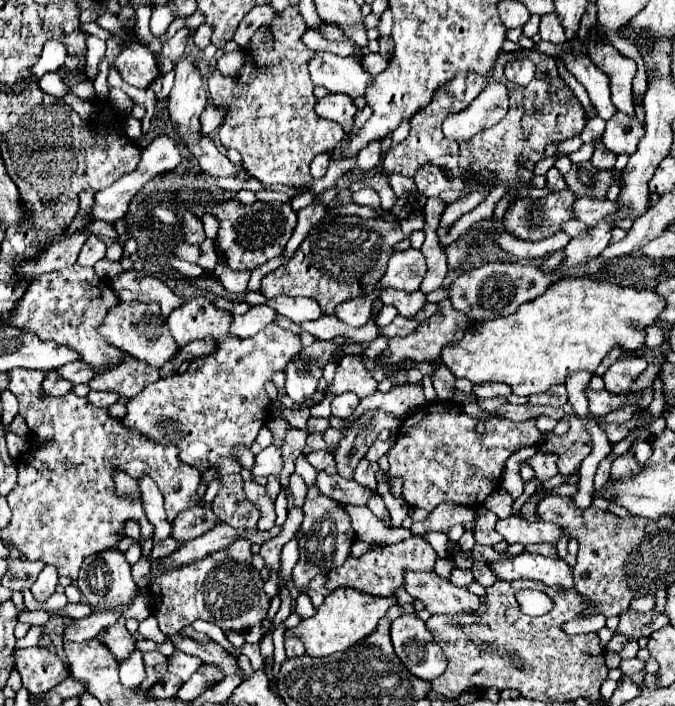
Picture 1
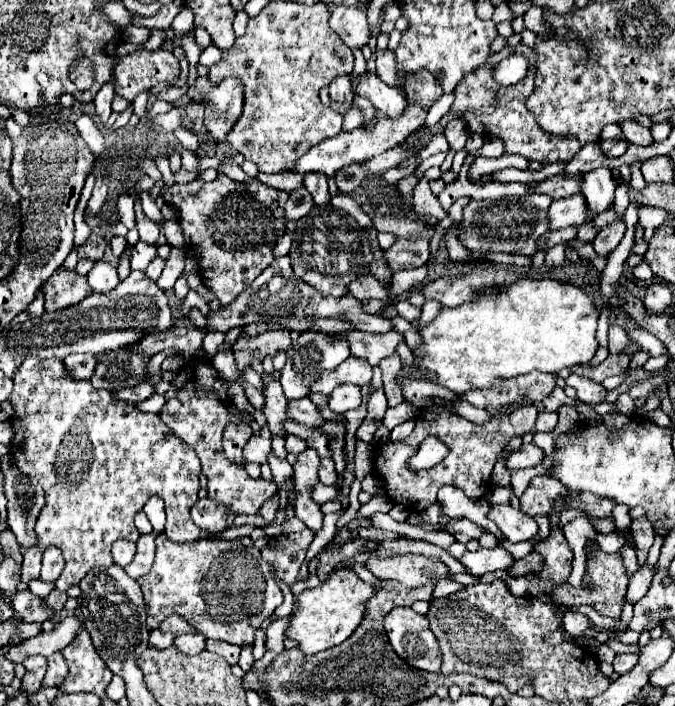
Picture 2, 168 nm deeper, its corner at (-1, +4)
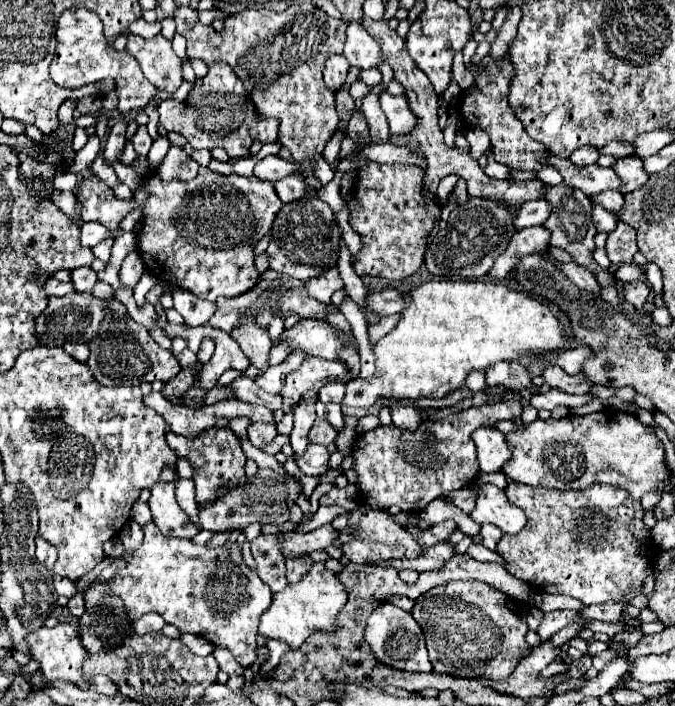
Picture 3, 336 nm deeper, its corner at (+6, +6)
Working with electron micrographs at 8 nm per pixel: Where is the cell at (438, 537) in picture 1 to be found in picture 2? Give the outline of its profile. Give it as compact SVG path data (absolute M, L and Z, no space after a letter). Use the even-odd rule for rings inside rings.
M314 484L312 486L312 492L310 492L310 498L316 502L316 504L324 504L324 502L330 502L330 500L338 500L338 490L336 488L328 488L324 484Z

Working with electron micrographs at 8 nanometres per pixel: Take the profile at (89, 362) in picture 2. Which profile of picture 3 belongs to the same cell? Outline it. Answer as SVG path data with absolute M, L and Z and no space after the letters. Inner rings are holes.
M67 342L65 346L65 352L67 354L71 354L77 362L87 362L87 358L89 358L89 346L87 344L79 344L79 342Z

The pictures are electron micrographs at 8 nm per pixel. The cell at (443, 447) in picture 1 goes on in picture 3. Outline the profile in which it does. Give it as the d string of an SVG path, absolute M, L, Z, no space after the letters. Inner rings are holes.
M497 402L455 412L443 420L421 422L415 432L397 430L395 426L377 426L371 432L359 434L353 446L353 468L359 476L359 492L363 500L373 500L369 506L399 506L403 512L419 514L433 498L447 496L453 490L475 484L479 466L471 434L479 426L493 428L497 422L513 420L521 414L521 402ZM423 432L433 432L437 442L433 446L423 442Z

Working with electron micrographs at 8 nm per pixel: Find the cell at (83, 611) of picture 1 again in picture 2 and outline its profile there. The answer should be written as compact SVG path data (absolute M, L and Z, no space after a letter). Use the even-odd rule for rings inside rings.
M28 590L26 592L18 591L16 596L12 596L12 606L24 622L40 622L42 624L54 616L54 612Z

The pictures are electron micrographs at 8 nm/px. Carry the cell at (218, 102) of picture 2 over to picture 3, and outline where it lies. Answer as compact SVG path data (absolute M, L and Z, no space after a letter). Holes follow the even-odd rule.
M227 64L211 66L203 78L197 78L193 90L183 102L175 102L171 98L163 100L159 104L159 122L168 132L183 134L193 148L211 150L221 146L231 158L247 156L253 140L261 140L263 144L277 142L277 120L257 118L253 114L253 102L249 102L241 80Z

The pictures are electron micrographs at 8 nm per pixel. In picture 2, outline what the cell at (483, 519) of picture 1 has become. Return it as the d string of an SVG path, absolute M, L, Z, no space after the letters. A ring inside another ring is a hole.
M462 518L462 520L450 520L446 524L446 530L462 544L466 544L470 538L480 538L482 534L482 528L478 528L474 522Z

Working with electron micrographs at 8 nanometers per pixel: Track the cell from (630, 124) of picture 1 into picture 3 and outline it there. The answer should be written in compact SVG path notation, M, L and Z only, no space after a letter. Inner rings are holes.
M585 146L585 148L581 148L581 150L575 150L575 154L571 154L569 160L575 162L577 166L589 166L589 164L597 164L599 156L601 156L601 154L599 154L599 148L595 148L595 146Z

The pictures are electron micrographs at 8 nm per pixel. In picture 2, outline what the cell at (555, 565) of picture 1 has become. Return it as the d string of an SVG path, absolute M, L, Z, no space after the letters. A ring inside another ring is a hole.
M496 546L496 548L478 548L476 552L464 552L458 562L466 568L468 576L482 576L486 572L494 572L494 570L508 570L512 568L514 560L512 556Z

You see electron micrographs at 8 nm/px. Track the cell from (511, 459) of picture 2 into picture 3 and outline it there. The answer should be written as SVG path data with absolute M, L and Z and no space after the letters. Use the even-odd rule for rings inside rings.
M477 428L473 432L473 442L477 446L477 460L481 472L499 472L511 458L507 438L497 428Z

